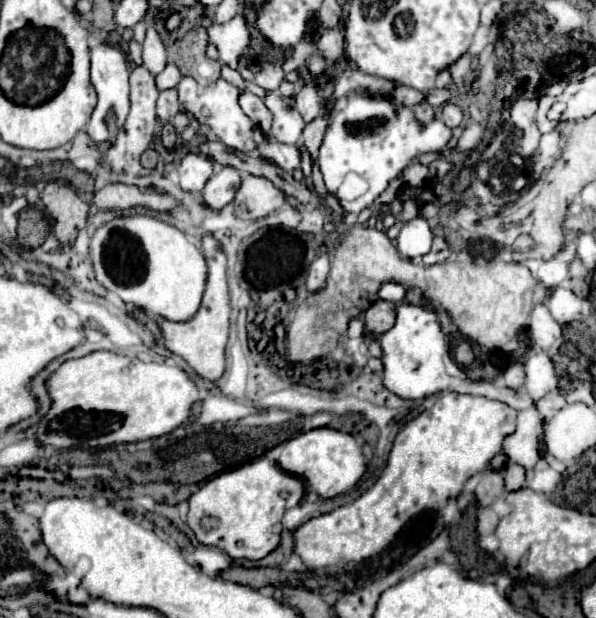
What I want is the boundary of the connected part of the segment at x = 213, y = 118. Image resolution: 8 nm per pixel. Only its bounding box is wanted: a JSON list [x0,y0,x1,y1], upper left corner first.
[185,79,257,153]

